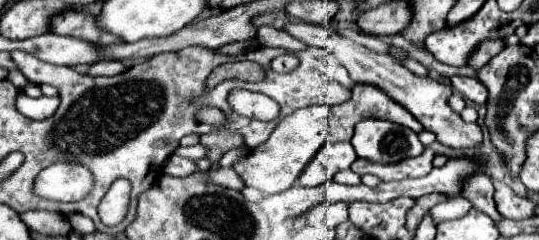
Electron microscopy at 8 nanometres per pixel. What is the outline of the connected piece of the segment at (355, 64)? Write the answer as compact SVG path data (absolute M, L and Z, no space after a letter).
M299 21L299 23L287 23L285 31L311 47L321 47L325 51L331 51L339 59L339 63L349 71L349 77L355 83L367 83L367 85L381 89L387 97L391 97L395 103L405 107L427 131L433 131L437 135L439 143L453 147L453 149L471 149L471 147L481 145L481 141L483 141L481 127L477 123L465 123L459 117L459 113L455 113L449 107L449 97L451 97L449 85L435 81L431 77L419 77L419 75L411 73L407 67L403 67L399 61L393 61L393 57L389 57L389 55L371 51L363 45L357 45L351 39L331 35L331 31L325 25L309 25L309 23Z

